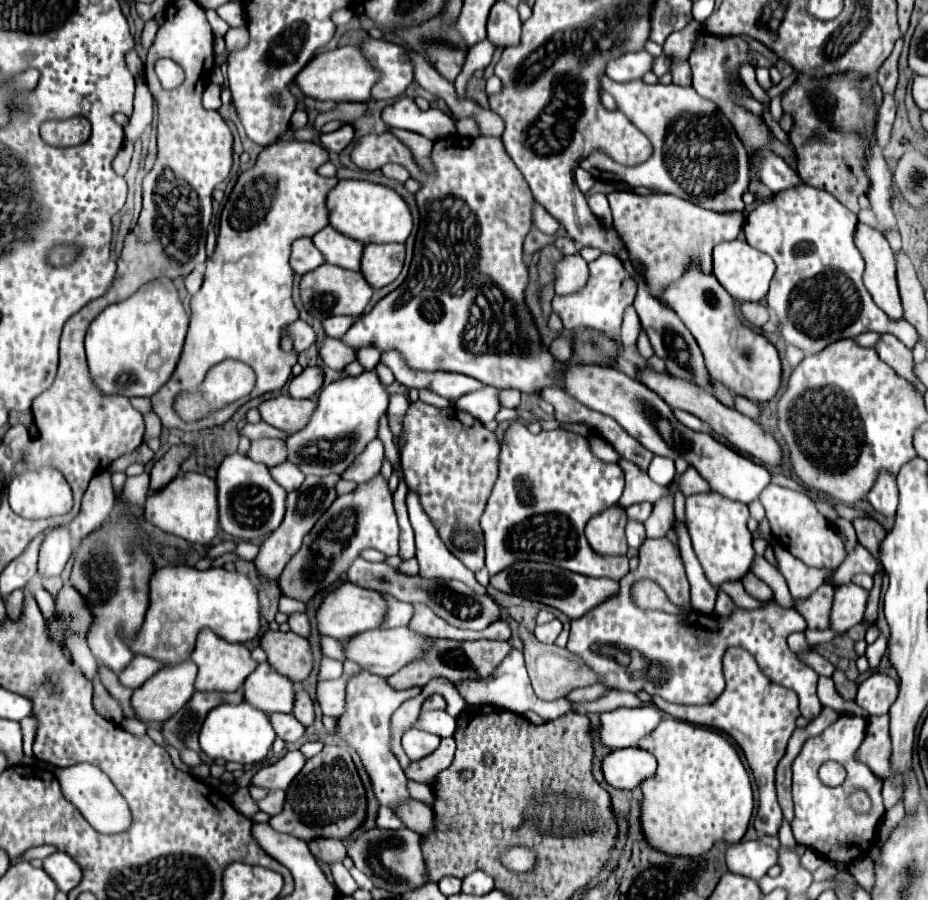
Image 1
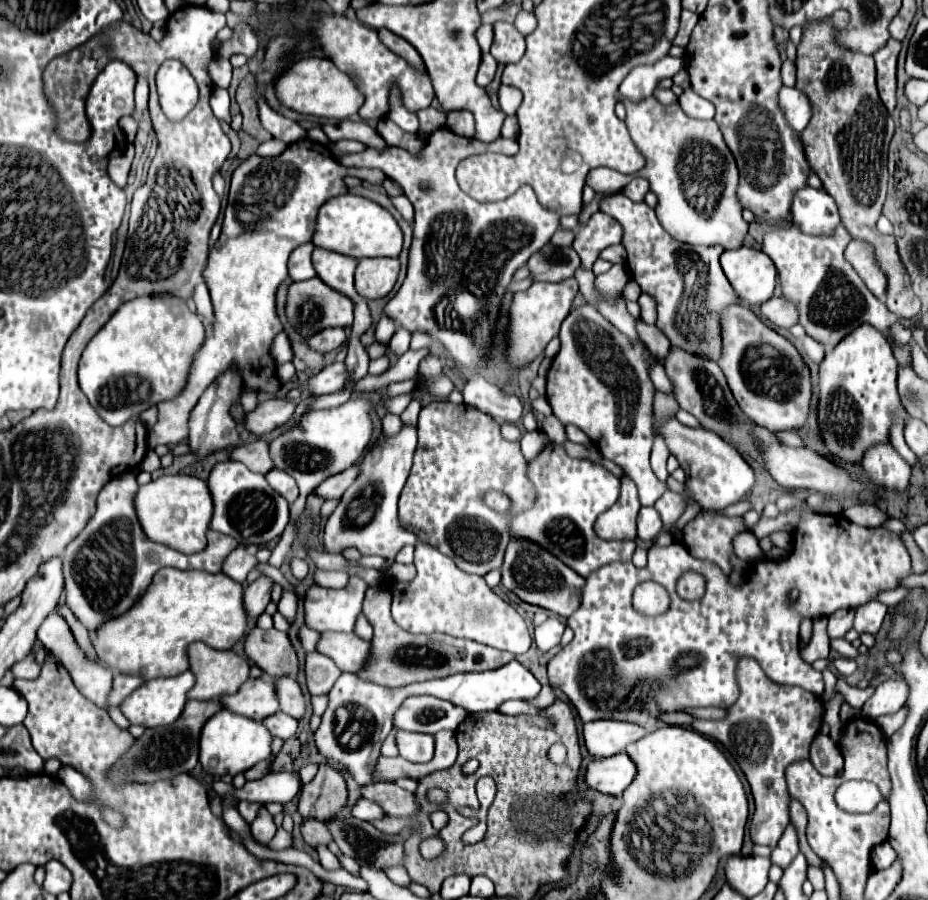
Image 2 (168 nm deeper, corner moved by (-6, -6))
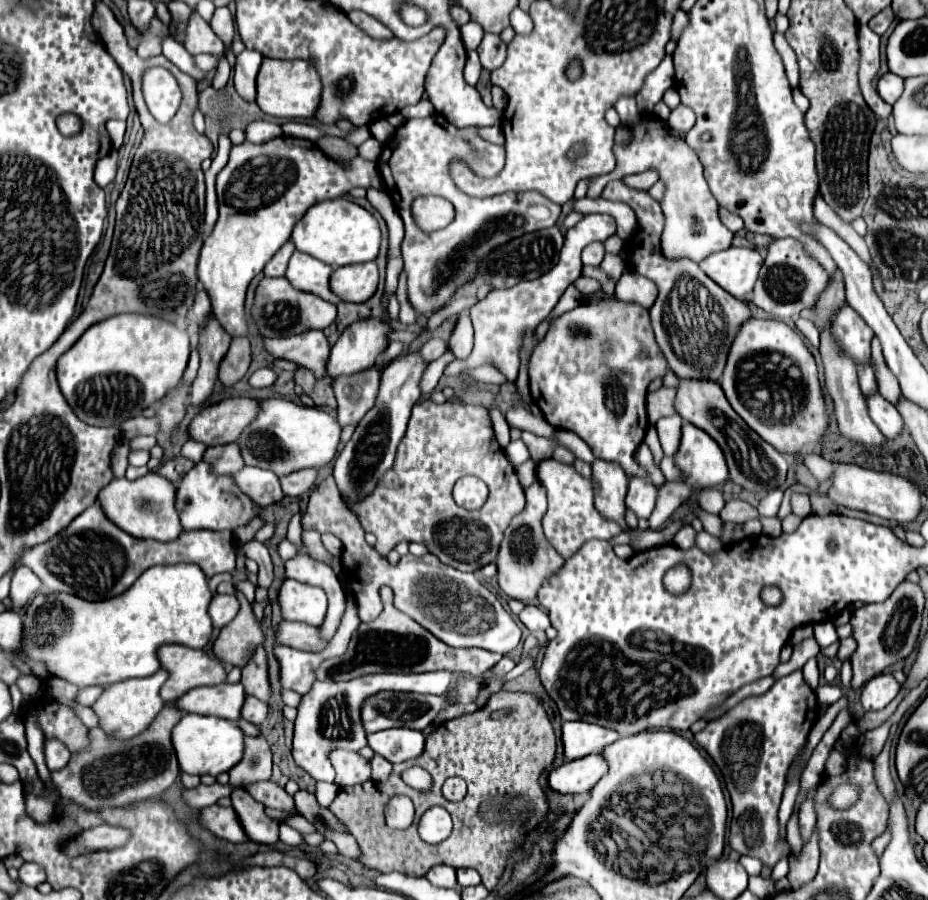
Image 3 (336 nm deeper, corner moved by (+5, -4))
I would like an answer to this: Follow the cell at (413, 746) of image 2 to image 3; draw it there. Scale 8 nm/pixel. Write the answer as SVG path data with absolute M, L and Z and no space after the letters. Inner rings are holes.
M386 729L370 733L368 745L374 749L374 753L386 757L390 763L402 763L422 755L424 735L422 731L412 729Z

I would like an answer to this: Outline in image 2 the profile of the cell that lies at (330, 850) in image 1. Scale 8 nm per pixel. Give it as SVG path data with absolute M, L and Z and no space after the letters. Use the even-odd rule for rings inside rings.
M315 819L301 821L301 835L303 835L305 843L309 843L311 847L327 845L333 839L329 829L325 827L325 823L323 821L315 821Z

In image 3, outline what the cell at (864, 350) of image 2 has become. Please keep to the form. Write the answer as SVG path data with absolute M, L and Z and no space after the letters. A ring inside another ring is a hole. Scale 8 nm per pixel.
M844 307L840 315L836 315L836 323L832 323L832 337L836 347L842 355L850 357L854 365L866 363L870 365L870 343L872 343L872 329L852 311L852 307Z

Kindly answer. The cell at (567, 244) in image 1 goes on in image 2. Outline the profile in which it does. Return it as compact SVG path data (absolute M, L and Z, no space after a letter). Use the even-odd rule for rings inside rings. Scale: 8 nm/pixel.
M549 247L543 251L541 261L539 253L531 255L527 267L533 281L563 281L573 277L575 269L579 267L579 255L573 247Z

